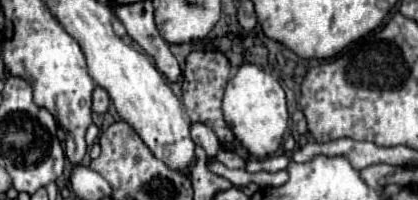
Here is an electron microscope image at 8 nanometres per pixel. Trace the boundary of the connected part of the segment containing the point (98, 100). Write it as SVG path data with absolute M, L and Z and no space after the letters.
M95 87L95 91L93 91L93 111L95 113L105 113L107 107L109 107L107 91L101 89L101 87Z

